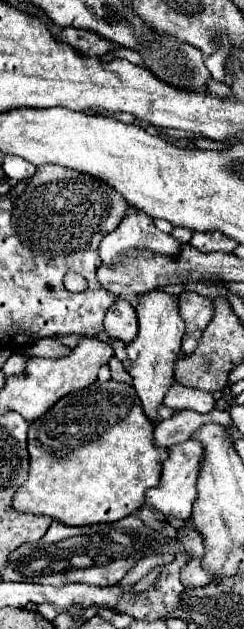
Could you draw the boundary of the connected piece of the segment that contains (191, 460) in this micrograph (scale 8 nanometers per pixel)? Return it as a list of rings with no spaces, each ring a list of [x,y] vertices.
[[[185,441],[169,447],[169,457],[163,463],[163,473],[161,473],[161,483],[155,489],[149,489],[145,493],[145,503],[153,505],[157,511],[161,511],[165,517],[175,517],[187,521],[191,517],[191,507],[197,499],[197,477],[199,477],[199,465],[201,465],[201,455],[203,447],[199,441]]]

